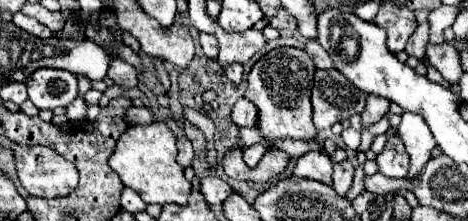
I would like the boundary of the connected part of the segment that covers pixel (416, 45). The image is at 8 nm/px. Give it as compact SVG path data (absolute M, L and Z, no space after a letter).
M421 22L417 26L417 30L413 32L413 36L409 38L407 46L405 46L405 52L409 56L415 56L415 58L423 58L425 56L425 48L429 44L429 22Z

